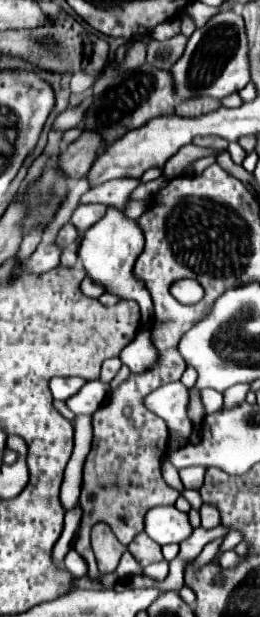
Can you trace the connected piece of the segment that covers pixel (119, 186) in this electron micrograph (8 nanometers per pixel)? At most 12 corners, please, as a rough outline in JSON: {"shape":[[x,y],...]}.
{"shape":[[115,178],[89,190],[83,202],[125,208],[141,178]]}

